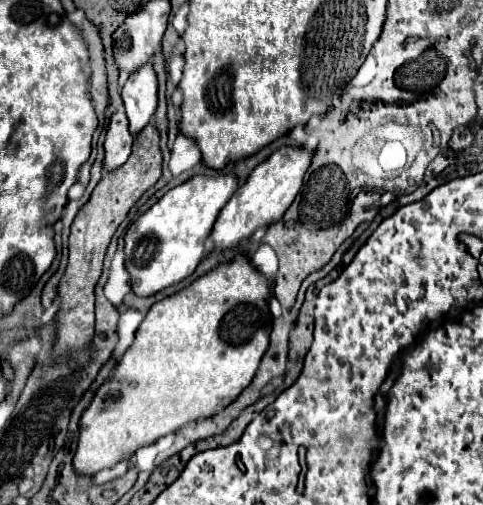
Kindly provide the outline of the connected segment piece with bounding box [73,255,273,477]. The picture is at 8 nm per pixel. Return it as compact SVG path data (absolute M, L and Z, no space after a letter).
M237 255L231 263L225 263L225 265L219 265L215 267L213 271L205 273L203 277L199 277L195 283L191 283L189 287L185 287L183 291L171 295L171 297L165 297L163 301L157 301L153 303L153 307L147 311L143 323L139 325L137 333L135 333L135 341L133 345L125 351L125 355L121 357L121 361L117 363L113 375L109 377L109 381L105 385L101 385L95 395L93 395L93 401L89 403L89 407L83 411L81 419L79 419L79 443L77 443L77 451L75 451L75 457L73 457L73 467L77 471L77 475L87 475L87 477L93 477L95 473L99 473L101 469L111 469L115 467L119 461L123 459L129 459L137 449L145 447L145 445L151 445L155 443L157 439L169 435L169 433L175 433L177 429L181 429L185 423L189 421L197 421L197 419L207 419L207 417L213 417L217 415L219 411L223 411L227 405L231 405L239 395L241 391L251 383L257 367L259 367L259 361L261 357L265 355L267 347L269 347L269 333L271 333L271 323L273 323L273 317L271 317L271 311L269 311L269 285L265 281L265 277L251 267L249 259L245 255Z

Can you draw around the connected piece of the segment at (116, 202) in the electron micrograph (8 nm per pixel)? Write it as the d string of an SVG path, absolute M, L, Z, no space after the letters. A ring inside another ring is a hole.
M149 123L133 141L133 151L129 161L115 169L113 173L105 173L103 179L93 189L89 201L79 209L69 235L69 263L65 275L59 281L57 297L59 309L55 315L57 335L53 345L53 357L69 357L73 351L87 347L95 333L95 285L101 277L103 257L109 247L113 233L117 231L119 223L127 217L129 209L139 201L139 197L153 187L161 177L161 151L159 151L159 133Z

